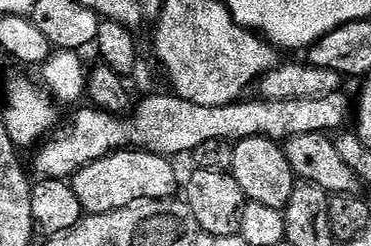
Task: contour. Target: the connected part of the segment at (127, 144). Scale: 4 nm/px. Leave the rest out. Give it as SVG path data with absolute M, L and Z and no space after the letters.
M344 92L323 95L323 99L283 99L282 101L266 101L256 99L242 99L232 105L210 105L197 101L189 101L188 96L172 95L173 97L153 97L154 95L145 95L142 100L136 102L135 108L128 116L117 116L113 113L107 113L96 107L88 107L77 117L73 129L66 131L62 137L54 136L46 149L38 148L36 150L37 158L33 165L37 168L37 177L48 179L50 181L63 181L72 179L79 172L83 165L90 165L92 161L98 161L104 157L109 157L113 153L119 153L132 147L137 151L146 153L157 153L161 157L177 159L180 153L189 153L192 149L201 149L204 145L209 145L212 141L230 141L236 143L239 141L251 139L252 137L266 137L266 139L278 143L288 143L294 141L299 135L311 135L312 133L336 134L338 131L346 128L345 120L351 117L351 101L345 98Z

